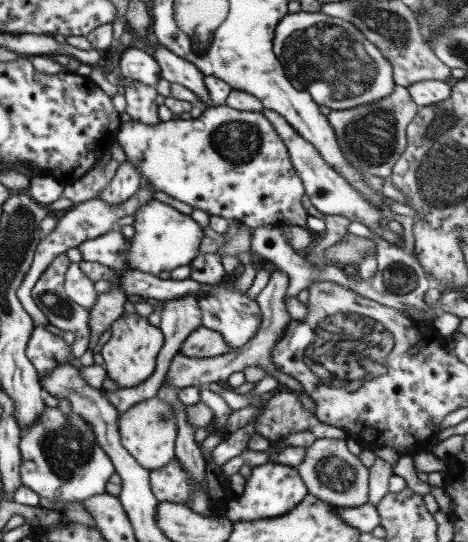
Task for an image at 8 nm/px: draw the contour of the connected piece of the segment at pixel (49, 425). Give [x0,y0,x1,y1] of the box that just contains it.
[20,406,115,501]

